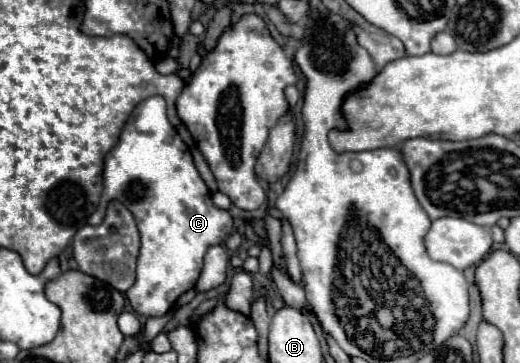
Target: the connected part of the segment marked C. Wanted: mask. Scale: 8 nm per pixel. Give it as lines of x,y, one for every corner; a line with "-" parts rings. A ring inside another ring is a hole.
163,97
145,99
133,109
129,121
125,123
125,127
121,131
117,145
105,157
103,185
105,185
105,189
101,193
101,205
89,217
89,225
101,223
109,199
121,201
133,213
133,217
137,219
139,233
141,233
141,251
137,257
137,281
133,283
133,287
127,289
125,295
127,295
131,307
139,315
143,315
143,317
165,315
173,307
173,303
179,299
179,295
193,289
193,285
197,283
201,269
203,269
205,251
211,245
225,243
225,239
233,231
233,219
227,211
221,211
213,205
211,193
209,193
207,185
203,183
203,179
199,177
199,173
193,165
191,153
187,151
185,143
181,141
181,137
177,135
177,131
173,129
173,125
167,119

